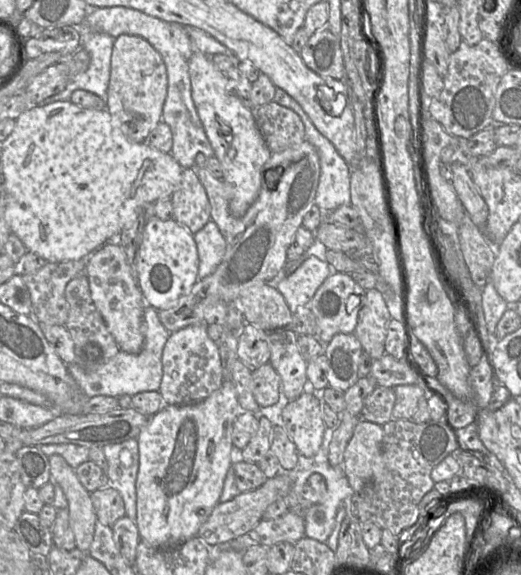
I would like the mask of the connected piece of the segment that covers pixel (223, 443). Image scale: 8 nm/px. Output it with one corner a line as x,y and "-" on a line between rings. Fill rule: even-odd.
224,380
223,384
220,386
220,388
218,390
213,392
209,397
202,400
201,402
198,402
195,404
183,404
183,405
177,405
177,406
165,405
160,411
158,411
156,414
154,414
153,416
150,417
150,419
147,421
146,426
142,429
140,434
136,437
137,441
138,441
138,445
139,445
139,468
138,468
138,474
137,474
137,479
136,479
137,512
136,512
135,523
137,525
141,541
145,542
146,544
148,544
152,547
161,549
161,548
168,548
171,546
175,546
175,545
180,544
180,543
182,543
194,536
197,536
199,528
205,522
205,520
207,519
207,517
211,513
212,509
219,503
219,498
222,493
222,489
224,486
224,482
225,482
227,473
229,472
229,470
232,468
232,466
234,464
235,452
241,451
241,450
236,450
236,448
233,445
232,431
233,431
233,425
234,425
236,418
239,415
241,415
244,411
245,410
239,404
234,384
230,380

